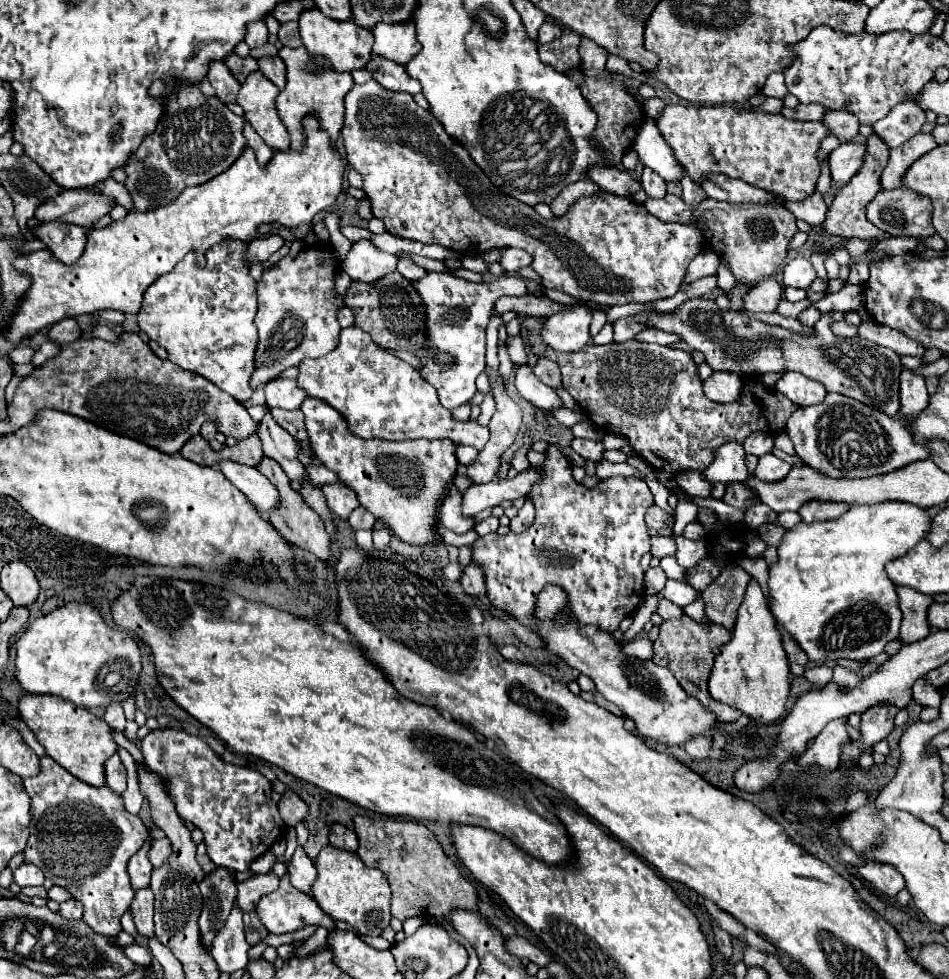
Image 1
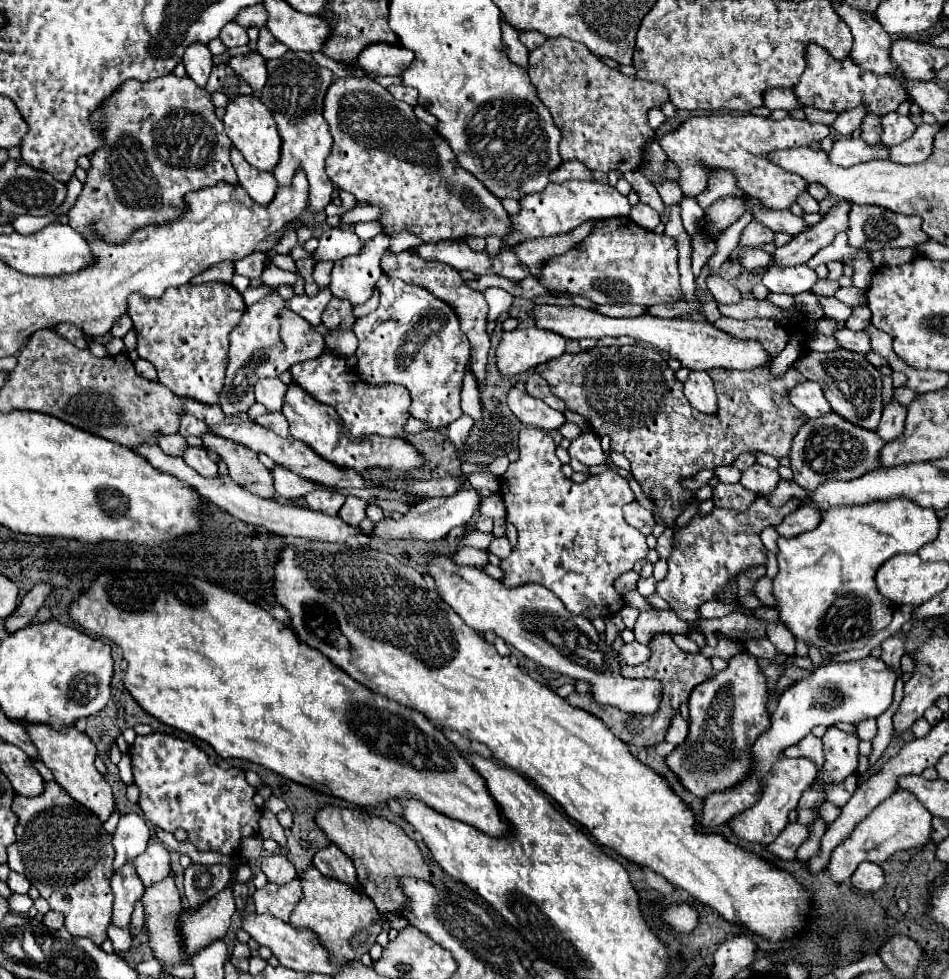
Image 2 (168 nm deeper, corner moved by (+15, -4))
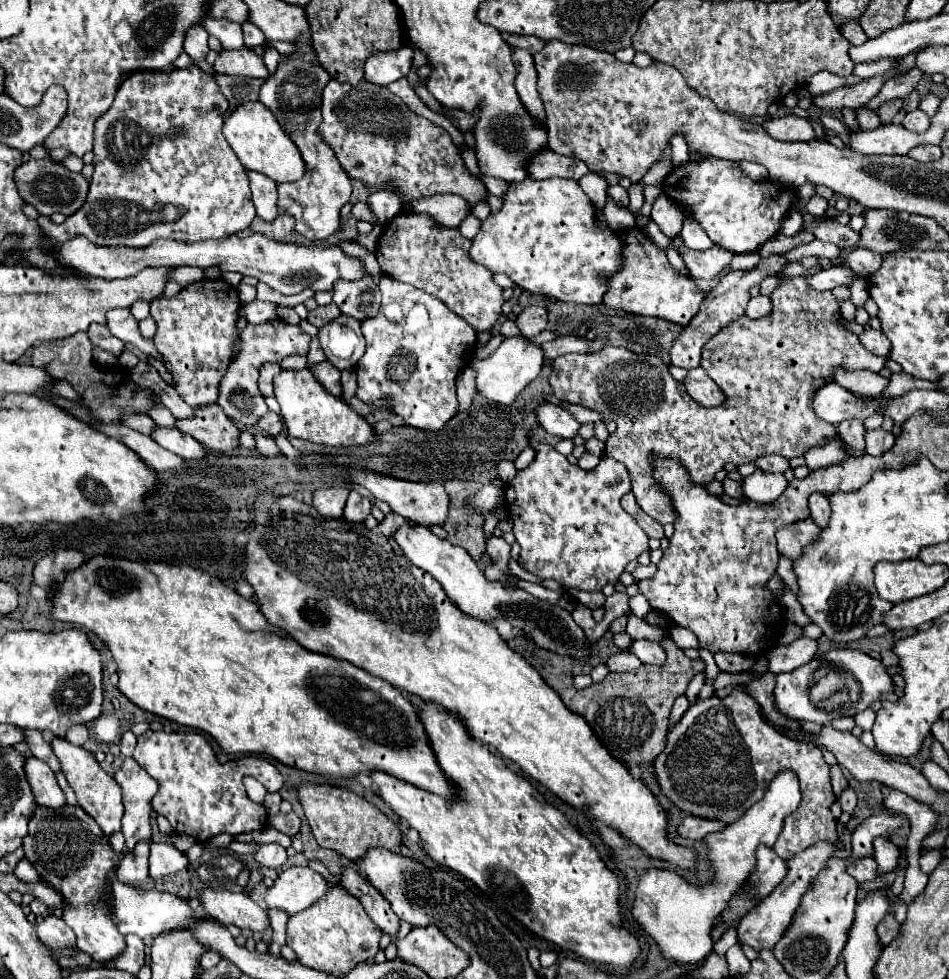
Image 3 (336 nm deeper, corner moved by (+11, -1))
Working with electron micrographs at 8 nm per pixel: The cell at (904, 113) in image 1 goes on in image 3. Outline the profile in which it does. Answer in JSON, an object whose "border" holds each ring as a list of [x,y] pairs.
{"border":[[[911,110],[911,112],[907,112],[903,126],[911,132],[925,132],[929,128],[929,116],[921,110]]]}

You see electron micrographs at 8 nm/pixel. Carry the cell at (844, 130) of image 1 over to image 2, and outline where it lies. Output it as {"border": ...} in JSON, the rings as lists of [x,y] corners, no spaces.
{"border":[[[857,107],[857,109],[853,109],[853,111],[843,111],[843,113],[839,113],[837,121],[833,123],[833,129],[835,129],[837,133],[849,137],[855,129],[859,129],[863,117],[865,117],[865,109],[863,109],[863,107]]]}

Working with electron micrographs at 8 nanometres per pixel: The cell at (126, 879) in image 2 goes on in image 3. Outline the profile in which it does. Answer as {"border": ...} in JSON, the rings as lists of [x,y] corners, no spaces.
{"border":[[[145,840],[145,842],[139,842],[135,846],[133,852],[125,852],[119,868],[117,868],[117,878],[125,884],[143,884],[149,876],[149,844],[151,840]]]}

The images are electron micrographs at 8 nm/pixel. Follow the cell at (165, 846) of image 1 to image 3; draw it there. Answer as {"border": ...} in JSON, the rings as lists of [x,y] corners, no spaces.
{"border":[[[153,842],[151,844],[151,856],[149,856],[149,872],[151,878],[161,878],[171,872],[179,872],[187,868],[189,858],[187,854],[181,854],[173,844],[169,842]]]}

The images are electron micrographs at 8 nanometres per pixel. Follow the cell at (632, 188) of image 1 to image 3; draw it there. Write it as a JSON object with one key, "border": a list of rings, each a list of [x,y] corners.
{"border":[[[541,150],[541,154],[537,154],[537,158],[529,158],[527,170],[529,170],[529,178],[533,178],[533,180],[553,178],[553,176],[579,180],[581,176],[585,176],[589,172],[585,162],[581,162],[577,158],[561,156],[553,150]]]}

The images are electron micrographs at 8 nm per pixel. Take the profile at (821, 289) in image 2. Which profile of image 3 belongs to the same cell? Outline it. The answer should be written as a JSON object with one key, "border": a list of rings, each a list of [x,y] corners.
{"border":[[[805,276],[791,278],[785,282],[785,286],[777,286],[777,290],[771,294],[771,304],[773,310],[765,318],[749,320],[743,316],[725,326],[707,342],[711,344],[711,378],[717,378],[727,396],[727,402],[719,408],[699,406],[687,394],[685,386],[671,378],[661,358],[631,354],[625,348],[607,346],[595,354],[565,354],[553,360],[551,386],[559,400],[591,408],[617,422],[617,430],[605,444],[605,456],[627,466],[637,504],[659,524],[675,522],[675,510],[671,508],[669,498],[665,498],[663,490],[651,478],[651,454],[663,454],[683,462],[691,474],[691,480],[697,484],[709,484],[727,462],[741,466],[767,454],[779,454],[785,458],[803,456],[809,448],[823,446],[827,440],[837,438],[837,428],[833,424],[821,422],[821,418],[813,414],[811,406],[813,394],[817,388],[833,380],[835,368],[879,372],[885,366],[883,356],[875,356],[865,350],[859,342],[859,336],[841,326],[843,316],[833,292],[813,290],[809,284],[805,284]]]}

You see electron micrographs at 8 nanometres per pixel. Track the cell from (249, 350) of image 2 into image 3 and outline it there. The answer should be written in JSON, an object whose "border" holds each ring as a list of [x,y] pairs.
{"border":[[[265,322],[259,326],[247,324],[247,328],[241,334],[241,354],[237,356],[235,362],[231,362],[225,378],[221,380],[219,386],[219,406],[225,410],[225,414],[241,426],[253,426],[261,416],[269,412],[263,394],[257,388],[257,378],[259,378],[259,366],[265,362],[281,362],[285,356],[291,354],[305,354],[309,350],[309,336],[299,328],[291,326],[287,322]]]}

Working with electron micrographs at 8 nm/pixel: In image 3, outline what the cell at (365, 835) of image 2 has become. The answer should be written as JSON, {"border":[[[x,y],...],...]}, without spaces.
{"border":[[[303,782],[297,792],[305,818],[313,830],[313,836],[323,848],[331,848],[349,858],[351,862],[361,858],[361,854],[365,854],[367,848],[375,846],[399,852],[401,830],[397,828],[397,824],[391,822],[379,808],[375,808],[355,792],[331,784],[313,784],[313,782]]]}

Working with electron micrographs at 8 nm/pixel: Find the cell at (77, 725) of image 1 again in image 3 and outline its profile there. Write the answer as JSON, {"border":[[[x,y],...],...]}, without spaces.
{"border":[[[53,738],[51,740],[53,752],[61,762],[63,774],[67,776],[69,786],[73,788],[79,806],[101,826],[103,834],[109,838],[111,834],[121,830],[121,814],[123,814],[123,802],[121,802],[121,788],[119,784],[113,780],[111,774],[107,774],[99,762],[95,760],[95,756],[91,752],[87,752],[81,746],[73,746],[71,742],[67,742],[65,738]]]}

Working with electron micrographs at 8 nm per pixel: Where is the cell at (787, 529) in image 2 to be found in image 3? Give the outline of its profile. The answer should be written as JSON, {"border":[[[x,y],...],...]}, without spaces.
{"border":[[[807,518],[807,520],[781,528],[777,532],[777,548],[781,556],[789,560],[797,560],[799,554],[803,554],[805,546],[813,544],[819,534],[821,534],[821,528],[811,518]]]}

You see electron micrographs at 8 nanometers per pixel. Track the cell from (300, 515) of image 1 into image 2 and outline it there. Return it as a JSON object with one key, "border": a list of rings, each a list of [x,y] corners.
{"border":[[[213,433],[203,435],[205,447],[215,451],[229,467],[229,477],[237,481],[243,489],[259,495],[259,497],[275,497],[275,487],[273,487],[273,475],[271,471],[257,459],[253,451],[249,451],[243,445],[237,445],[233,441],[227,441],[223,437],[217,437]]]}

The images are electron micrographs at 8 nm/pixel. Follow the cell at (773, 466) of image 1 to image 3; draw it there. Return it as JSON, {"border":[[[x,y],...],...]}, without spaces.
{"border":[[[757,470],[743,480],[743,492],[749,500],[765,504],[765,502],[777,500],[785,492],[787,484],[789,482],[783,474],[771,474],[771,472]]]}

